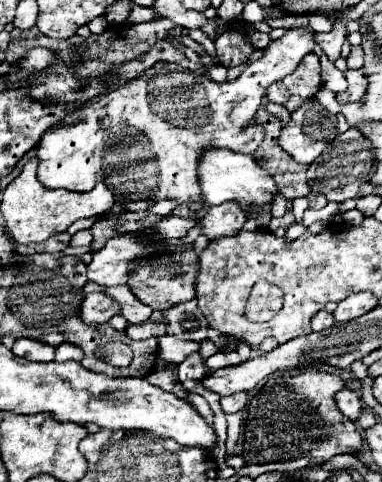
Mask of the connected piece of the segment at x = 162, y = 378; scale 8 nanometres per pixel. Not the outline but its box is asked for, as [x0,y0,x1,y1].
[146,369,186,399]

